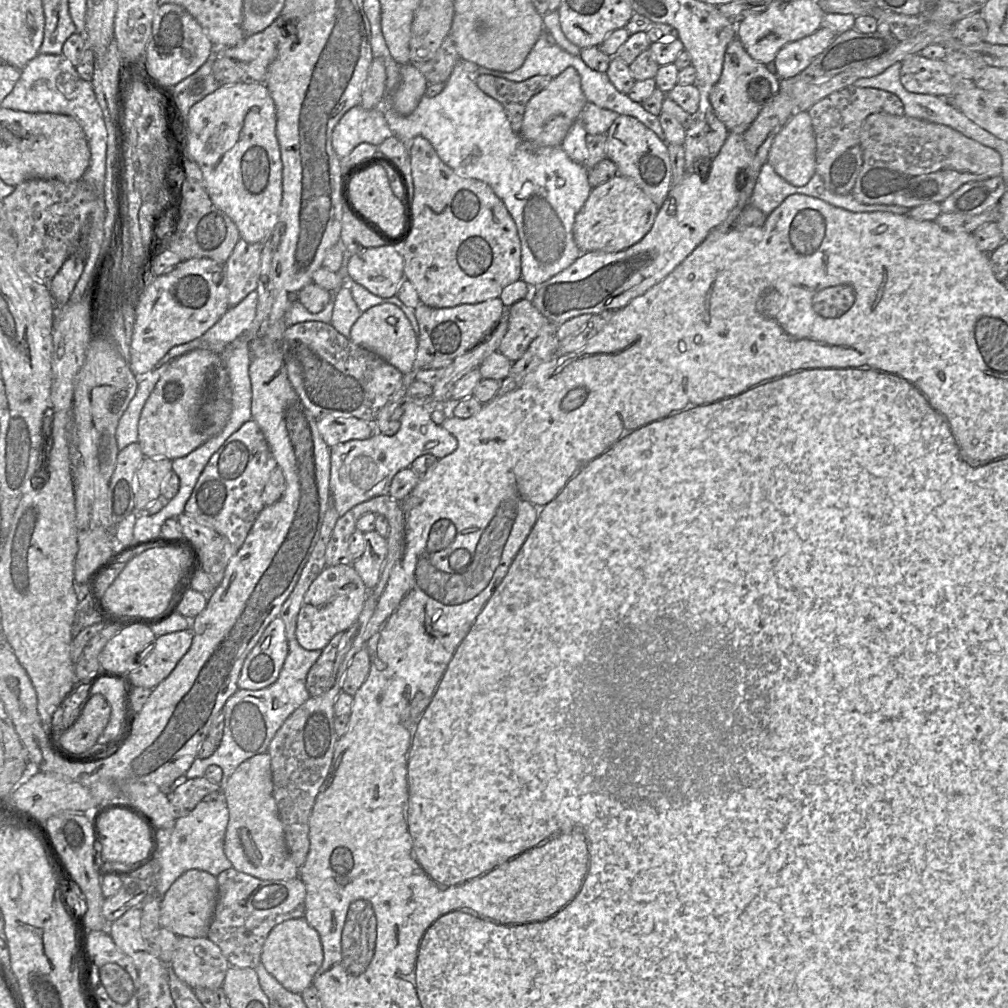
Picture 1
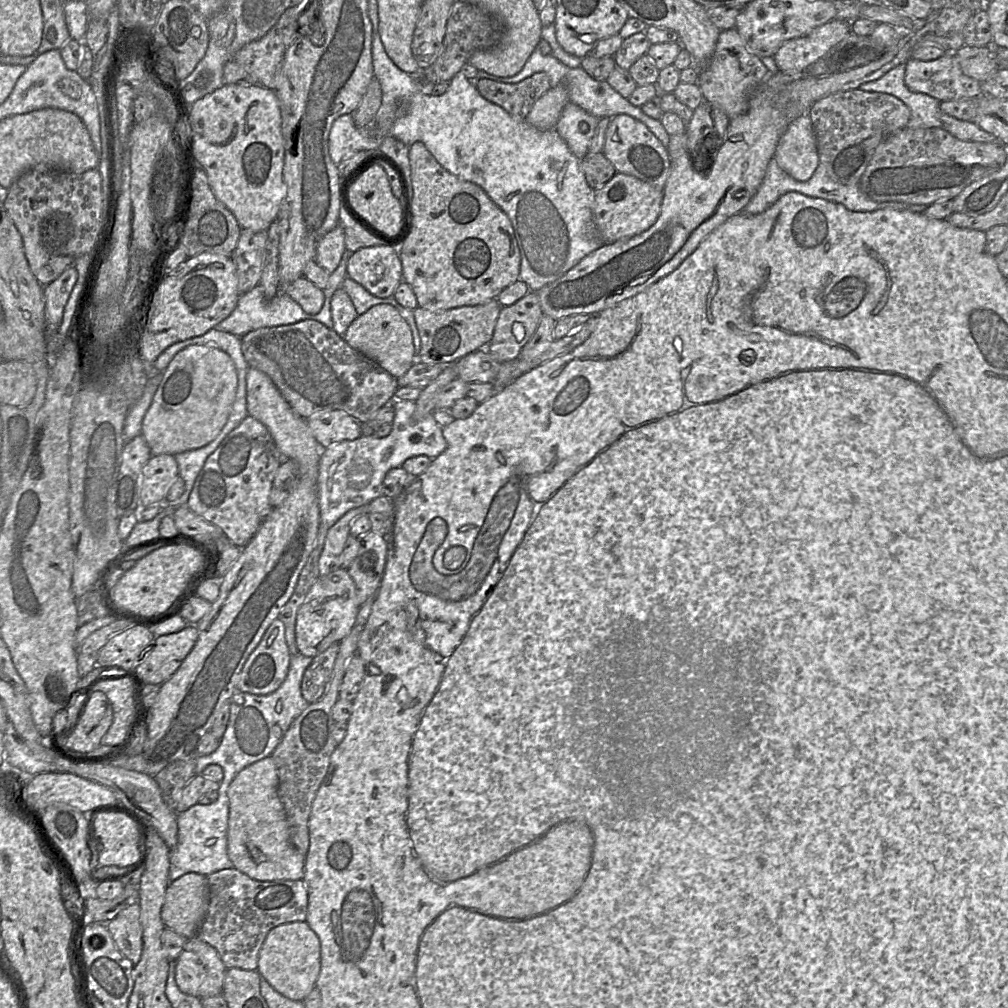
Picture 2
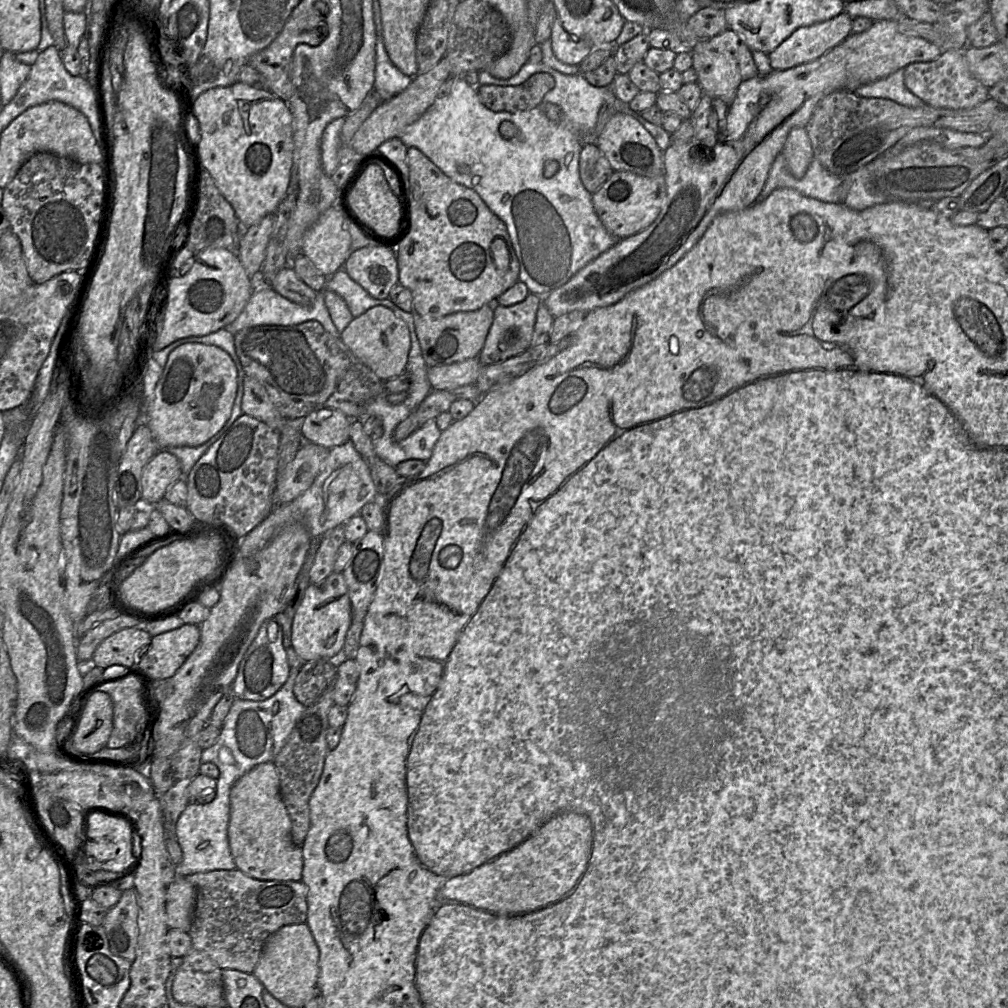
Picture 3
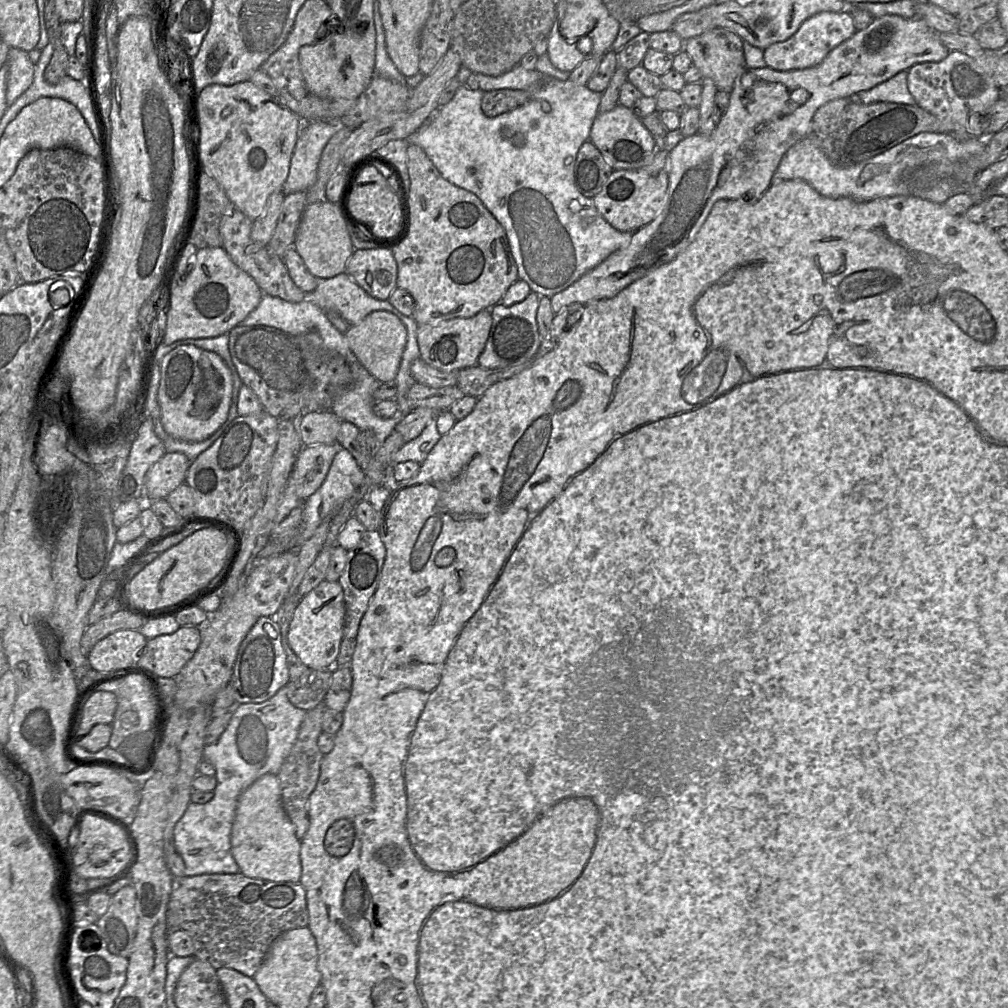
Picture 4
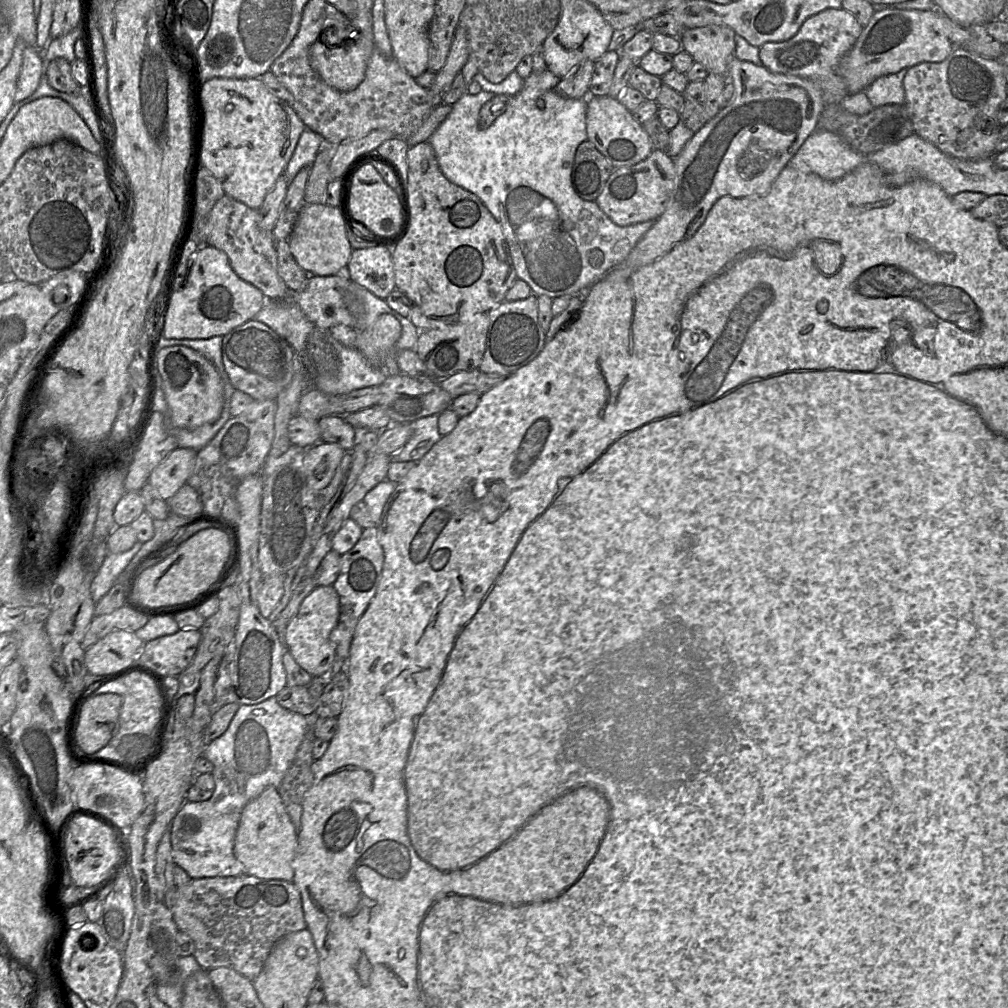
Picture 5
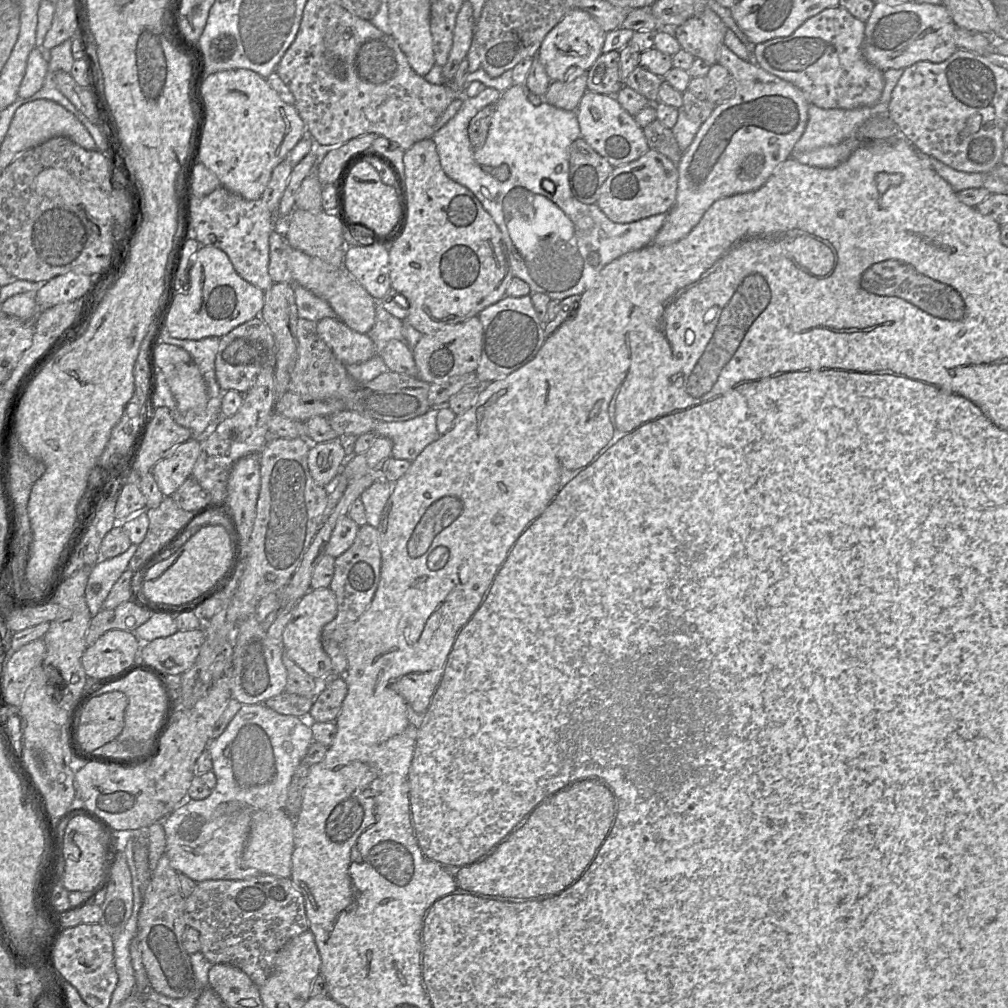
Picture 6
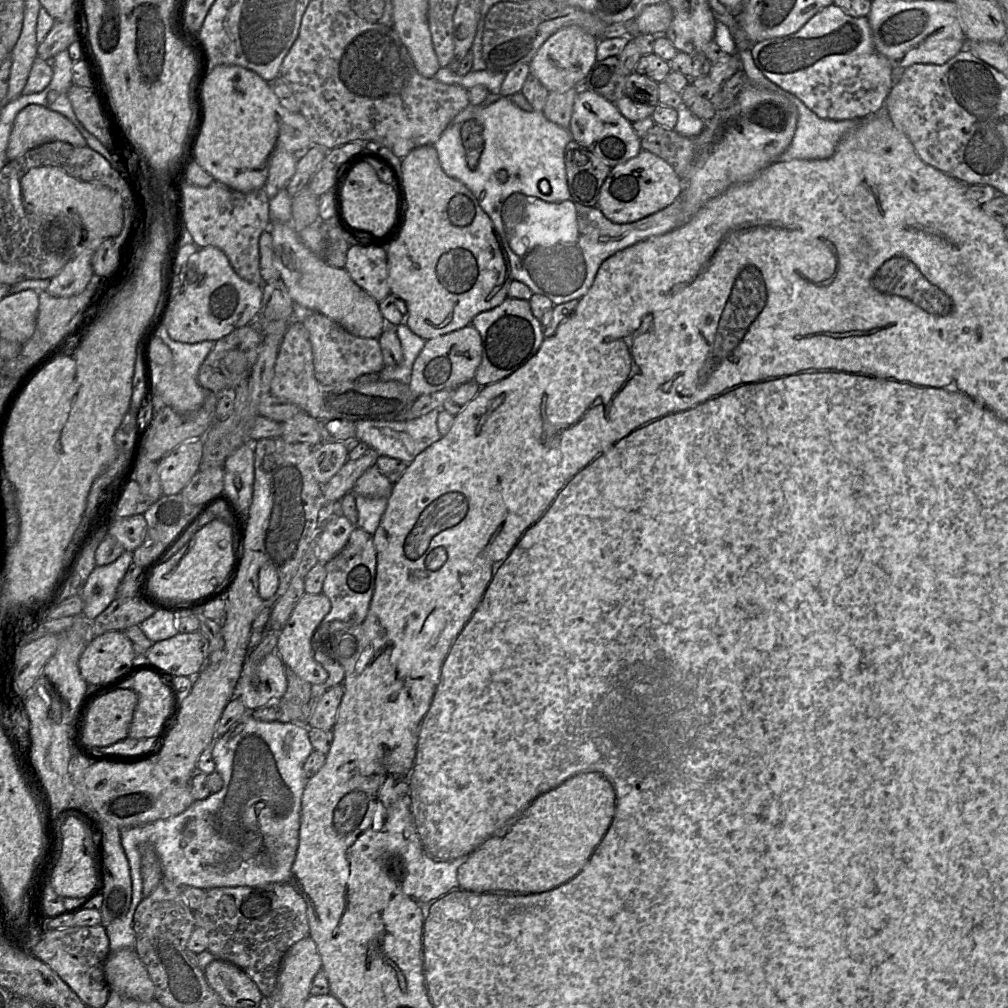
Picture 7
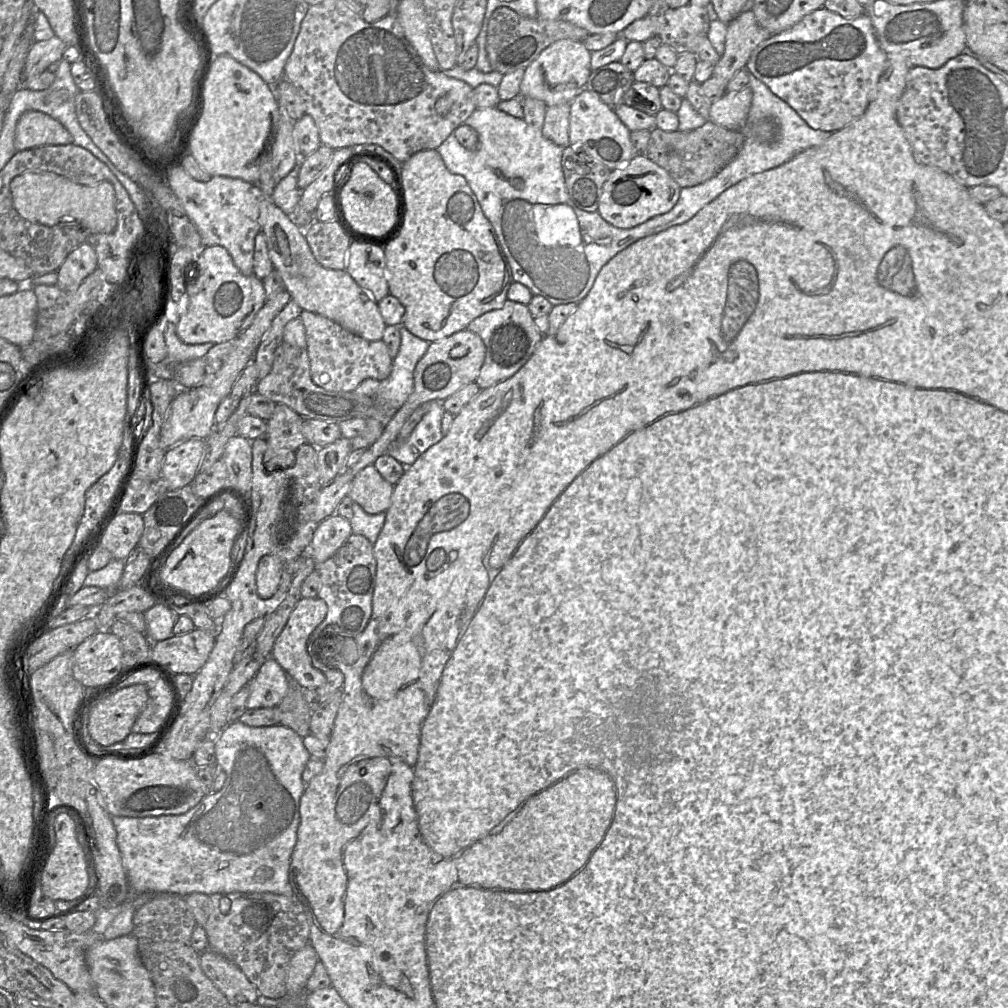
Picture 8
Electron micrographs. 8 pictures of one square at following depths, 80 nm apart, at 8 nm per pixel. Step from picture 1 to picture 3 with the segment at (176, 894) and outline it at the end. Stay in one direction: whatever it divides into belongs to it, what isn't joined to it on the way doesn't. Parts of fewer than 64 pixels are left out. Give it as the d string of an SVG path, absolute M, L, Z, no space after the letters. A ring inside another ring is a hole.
M184 877L175 878L166 889L165 911L169 929L188 933L196 904L196 889Z

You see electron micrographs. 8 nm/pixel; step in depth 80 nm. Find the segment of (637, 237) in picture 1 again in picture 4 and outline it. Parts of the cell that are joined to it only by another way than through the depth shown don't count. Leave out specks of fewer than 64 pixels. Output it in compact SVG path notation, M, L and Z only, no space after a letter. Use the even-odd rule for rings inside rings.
M657 148L650 164L638 169L612 171L601 190L592 198L599 213L611 226L633 233L659 214L669 186L668 157L669 152Z

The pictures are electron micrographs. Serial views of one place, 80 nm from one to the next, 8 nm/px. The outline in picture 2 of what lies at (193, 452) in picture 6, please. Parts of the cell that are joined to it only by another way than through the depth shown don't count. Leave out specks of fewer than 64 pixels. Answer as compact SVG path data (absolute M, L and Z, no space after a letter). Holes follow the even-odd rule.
M170 454L152 455L141 471L140 504L163 503L171 483L179 476L179 466Z

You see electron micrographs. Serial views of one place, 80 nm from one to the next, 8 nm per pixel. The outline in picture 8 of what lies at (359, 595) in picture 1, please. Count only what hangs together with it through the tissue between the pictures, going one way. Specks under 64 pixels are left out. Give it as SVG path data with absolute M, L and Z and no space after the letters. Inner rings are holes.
M302 597L291 612L286 625L276 639L271 657L274 658L291 680L303 688L317 689L326 683L326 677L312 665L312 658L307 650L307 639L313 630L324 620L327 604L321 598Z

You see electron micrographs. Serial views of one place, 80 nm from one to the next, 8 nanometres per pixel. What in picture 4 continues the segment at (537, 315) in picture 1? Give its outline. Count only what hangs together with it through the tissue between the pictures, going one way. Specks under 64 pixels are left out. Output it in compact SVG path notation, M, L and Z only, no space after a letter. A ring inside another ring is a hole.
M531 291L521 302L511 306L497 303L491 310L492 325L484 350L478 357L477 364L485 369L502 369L531 362L543 347L537 326L537 310L540 296Z

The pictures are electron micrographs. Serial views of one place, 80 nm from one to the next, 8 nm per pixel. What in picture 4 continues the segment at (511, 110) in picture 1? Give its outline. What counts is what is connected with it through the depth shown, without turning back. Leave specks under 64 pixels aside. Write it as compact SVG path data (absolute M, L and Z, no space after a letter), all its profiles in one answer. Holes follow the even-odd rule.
M498 89L483 91L481 108L485 116L496 117L509 112L533 98L533 91Z

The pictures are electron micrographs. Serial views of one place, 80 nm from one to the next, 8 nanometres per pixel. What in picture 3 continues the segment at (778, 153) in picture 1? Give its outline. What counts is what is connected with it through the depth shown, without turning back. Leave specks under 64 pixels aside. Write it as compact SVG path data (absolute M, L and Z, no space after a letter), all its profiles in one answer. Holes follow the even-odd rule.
M796 127L789 132L781 154L792 176L797 179L803 178L814 159L806 127Z

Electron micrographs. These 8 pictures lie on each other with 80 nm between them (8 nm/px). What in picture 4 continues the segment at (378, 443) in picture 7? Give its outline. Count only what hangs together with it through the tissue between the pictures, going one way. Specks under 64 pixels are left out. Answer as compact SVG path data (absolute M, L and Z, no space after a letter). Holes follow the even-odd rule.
M433 417L417 437L405 443L391 456L392 465L407 461L415 461L421 464L441 436L437 429L436 418Z

